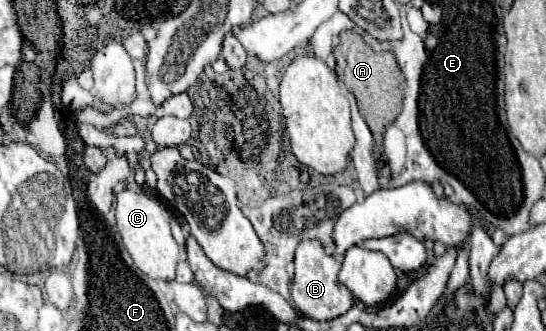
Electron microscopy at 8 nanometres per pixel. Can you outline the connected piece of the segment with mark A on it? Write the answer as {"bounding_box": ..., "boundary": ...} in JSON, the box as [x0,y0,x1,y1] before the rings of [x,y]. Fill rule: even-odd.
{"bounding_box":[335,32,405,142],"boundary":[[[345,32],[341,36],[341,44],[335,48],[335,60],[337,60],[337,74],[339,80],[345,84],[345,88],[355,94],[357,106],[361,116],[365,118],[367,126],[371,128],[373,136],[377,142],[381,142],[381,136],[389,124],[397,118],[401,112],[401,102],[403,102],[403,88],[405,88],[405,78],[397,68],[395,56],[391,52],[373,52],[361,36],[355,32]],[[389,92],[391,92],[391,108],[389,108]]]}

